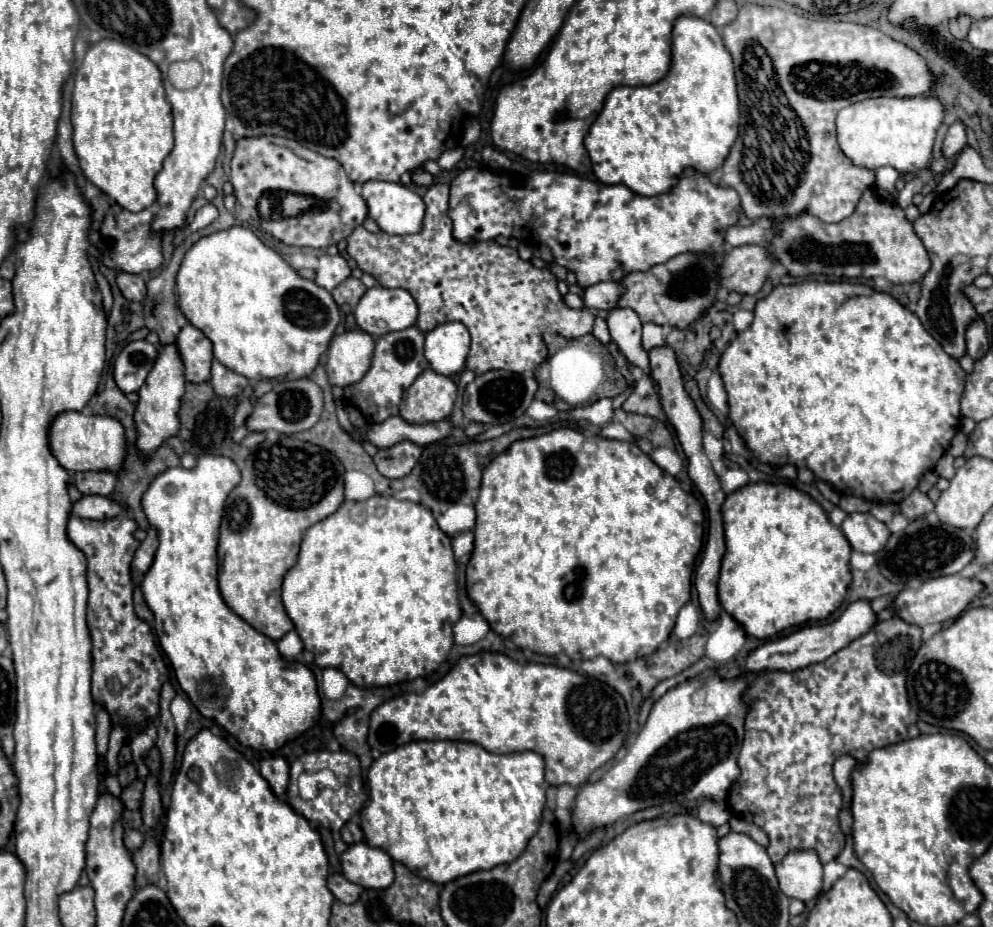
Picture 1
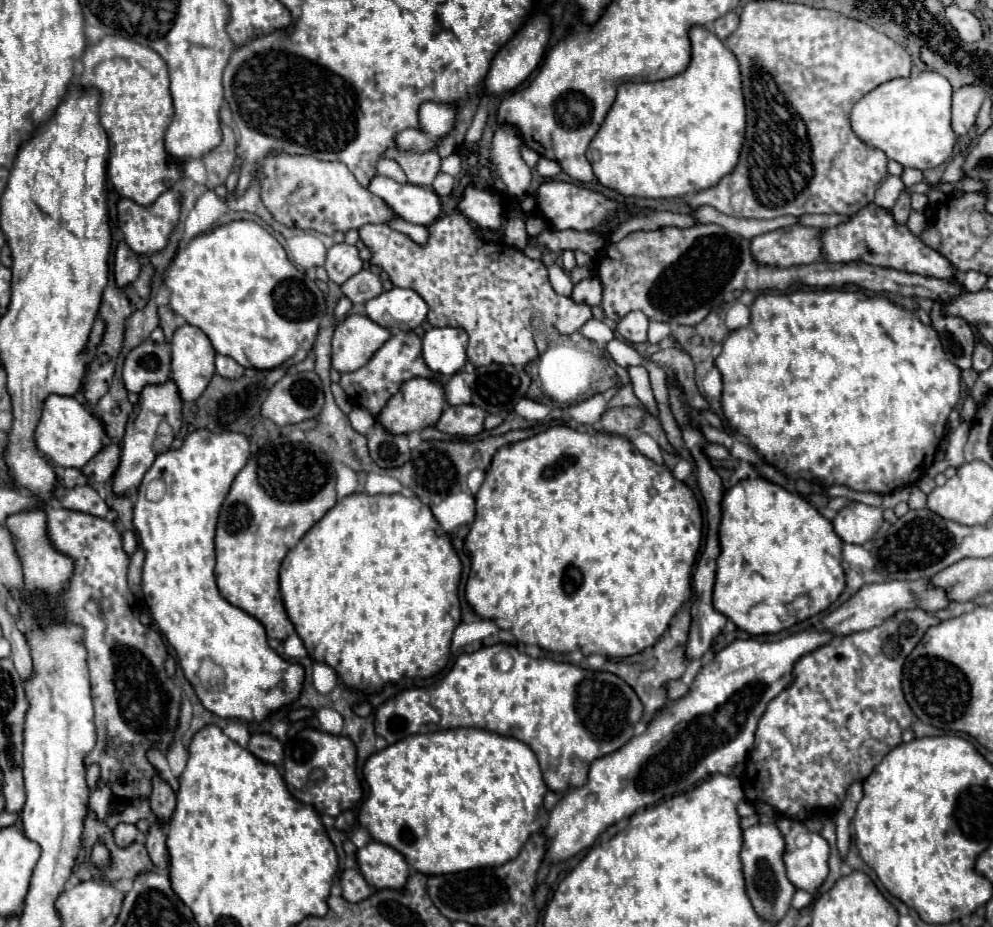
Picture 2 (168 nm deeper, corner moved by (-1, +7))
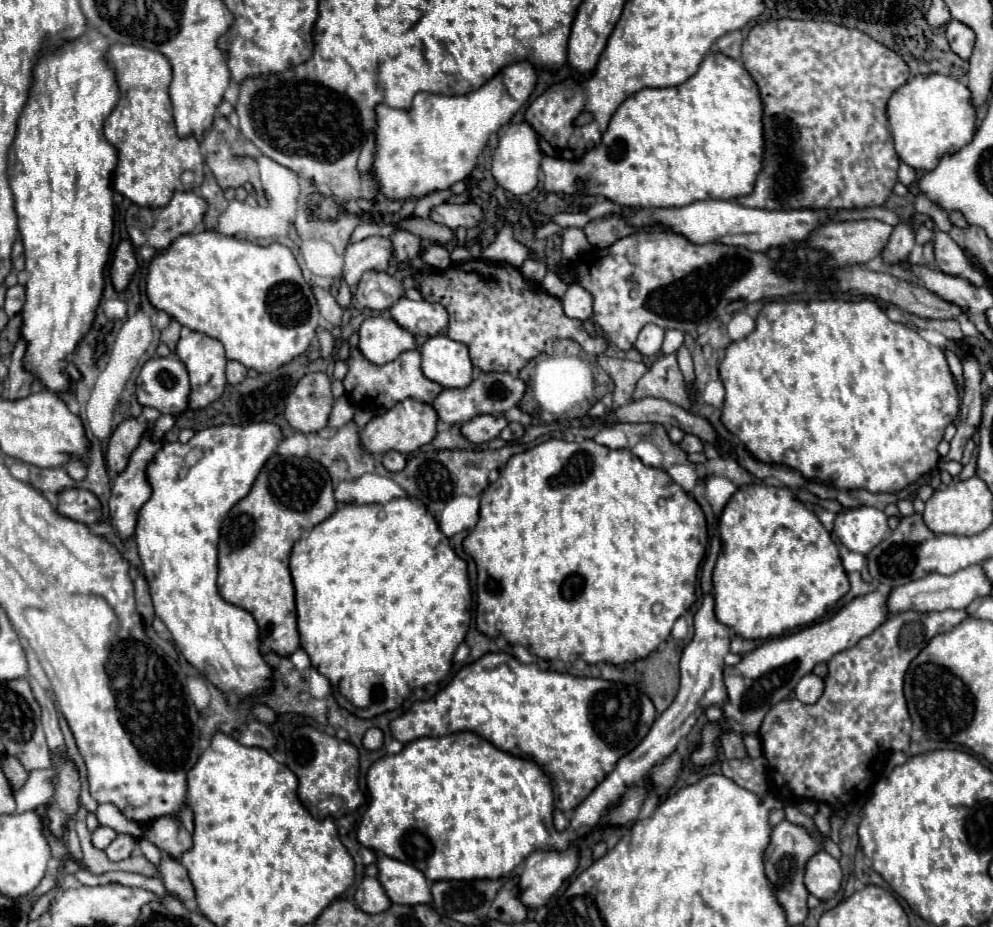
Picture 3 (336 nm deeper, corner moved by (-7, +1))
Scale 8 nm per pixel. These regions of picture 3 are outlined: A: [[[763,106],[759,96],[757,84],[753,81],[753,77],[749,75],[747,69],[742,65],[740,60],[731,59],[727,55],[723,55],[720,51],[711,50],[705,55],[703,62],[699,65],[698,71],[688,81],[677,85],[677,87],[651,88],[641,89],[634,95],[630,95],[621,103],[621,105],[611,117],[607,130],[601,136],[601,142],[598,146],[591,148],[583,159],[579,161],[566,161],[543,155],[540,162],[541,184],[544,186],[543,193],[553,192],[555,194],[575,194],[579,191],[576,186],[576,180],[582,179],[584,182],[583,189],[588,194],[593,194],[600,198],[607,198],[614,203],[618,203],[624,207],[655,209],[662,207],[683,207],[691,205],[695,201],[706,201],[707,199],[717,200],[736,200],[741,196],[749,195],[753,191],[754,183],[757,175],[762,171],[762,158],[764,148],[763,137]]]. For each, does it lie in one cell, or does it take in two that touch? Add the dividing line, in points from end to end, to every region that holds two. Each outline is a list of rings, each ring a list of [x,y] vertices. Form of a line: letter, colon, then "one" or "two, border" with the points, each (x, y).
A: one

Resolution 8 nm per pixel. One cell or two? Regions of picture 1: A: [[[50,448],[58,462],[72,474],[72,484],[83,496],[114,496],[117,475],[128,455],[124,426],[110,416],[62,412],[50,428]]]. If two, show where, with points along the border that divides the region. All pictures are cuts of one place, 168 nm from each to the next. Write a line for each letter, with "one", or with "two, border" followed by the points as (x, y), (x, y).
A: two, border (72, 474), (75, 471), (81, 470), (103, 470), (111, 471), (116, 475)

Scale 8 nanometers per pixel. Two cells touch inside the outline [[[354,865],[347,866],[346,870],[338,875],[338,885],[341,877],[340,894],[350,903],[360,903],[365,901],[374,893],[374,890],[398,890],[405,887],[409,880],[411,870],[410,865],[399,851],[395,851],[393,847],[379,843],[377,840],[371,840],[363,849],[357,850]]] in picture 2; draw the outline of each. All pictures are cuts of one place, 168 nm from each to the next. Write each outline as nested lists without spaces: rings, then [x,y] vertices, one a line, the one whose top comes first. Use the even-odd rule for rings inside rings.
[[[371,840],[363,849],[357,850],[354,865],[374,890],[401,889],[411,874],[405,857],[377,840]]]
[[[347,866],[346,870],[338,875],[338,885],[341,877],[341,889],[343,889],[340,894],[350,903],[360,903],[374,893],[374,888],[367,883],[358,867],[352,866],[352,868]]]

